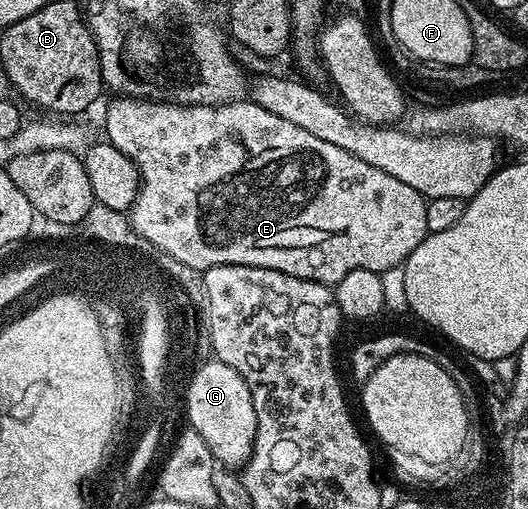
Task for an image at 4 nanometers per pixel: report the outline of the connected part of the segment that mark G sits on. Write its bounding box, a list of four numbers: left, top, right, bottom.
[186,359,256,467]

